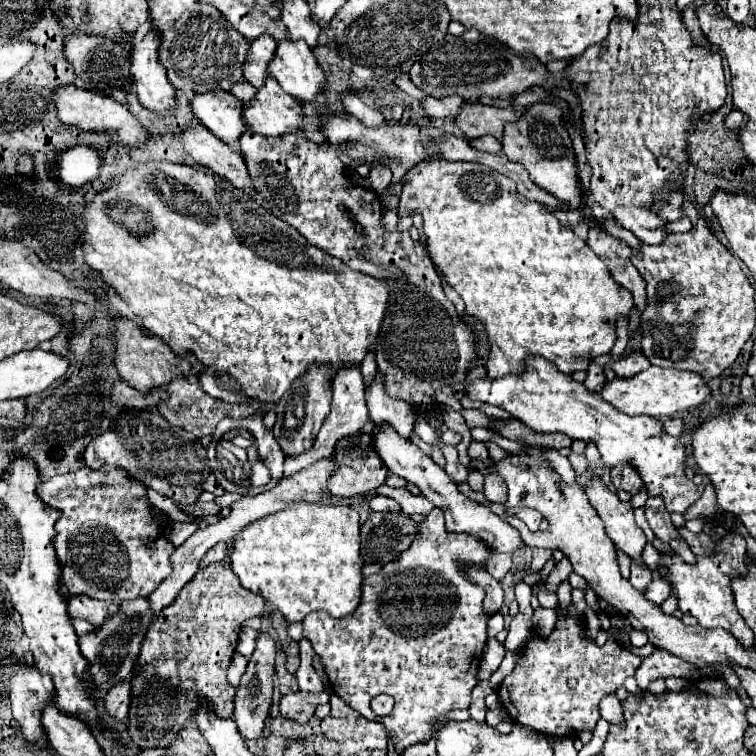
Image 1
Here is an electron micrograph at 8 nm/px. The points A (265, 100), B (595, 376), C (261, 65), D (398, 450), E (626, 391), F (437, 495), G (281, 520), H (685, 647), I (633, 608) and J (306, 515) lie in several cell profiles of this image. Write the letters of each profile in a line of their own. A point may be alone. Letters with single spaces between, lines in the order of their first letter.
A
B
C
D F
E
G J
H I

